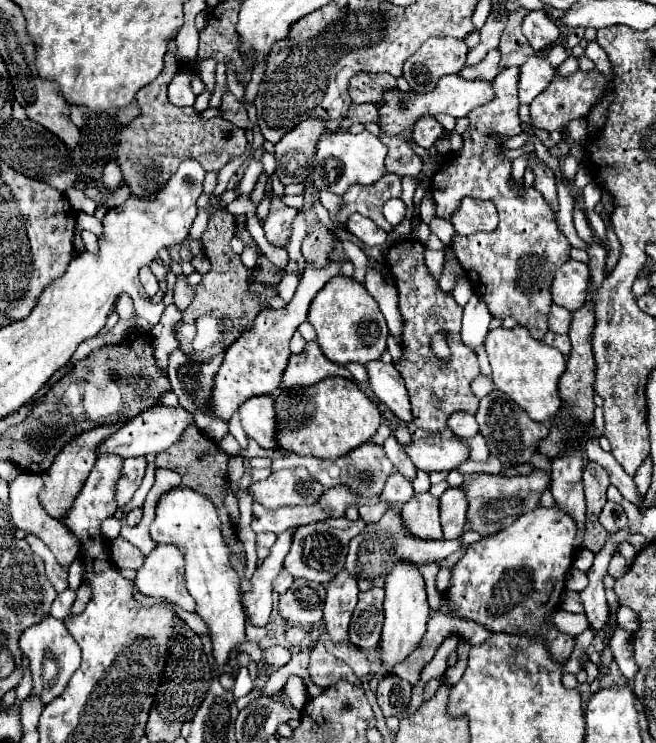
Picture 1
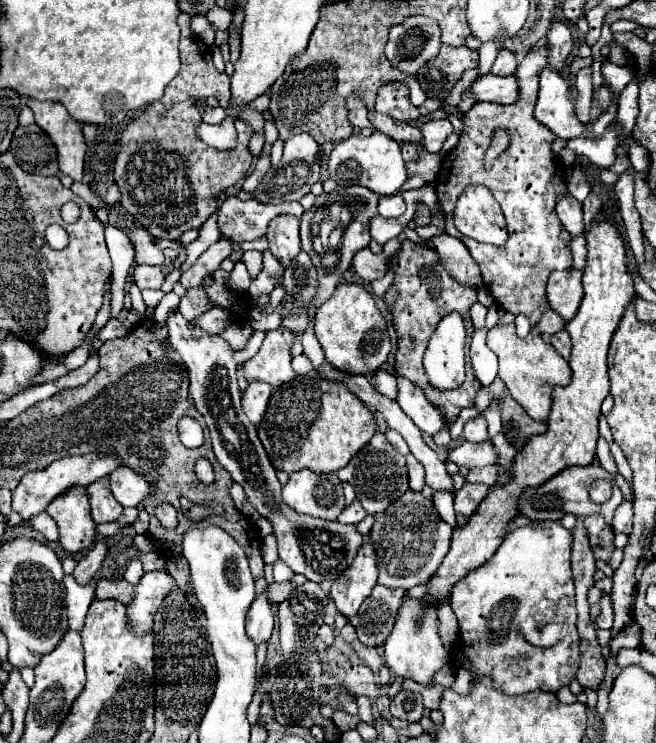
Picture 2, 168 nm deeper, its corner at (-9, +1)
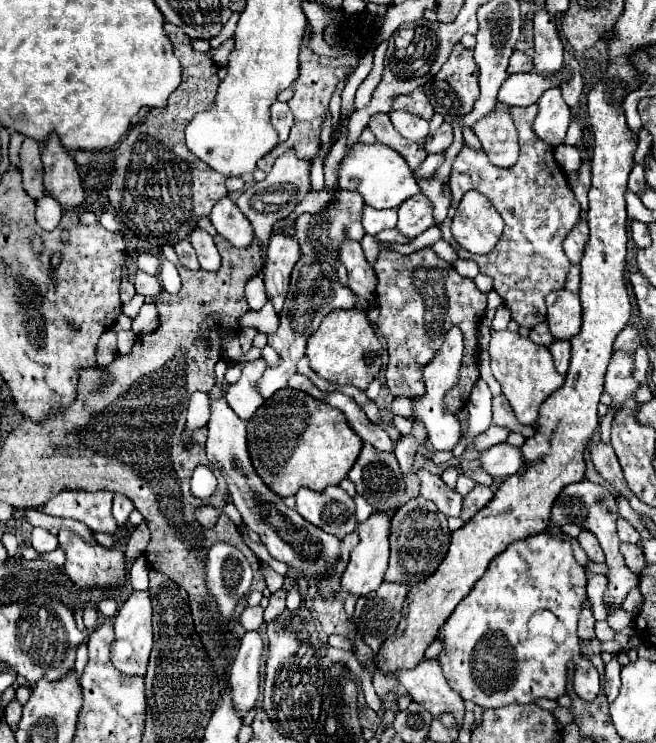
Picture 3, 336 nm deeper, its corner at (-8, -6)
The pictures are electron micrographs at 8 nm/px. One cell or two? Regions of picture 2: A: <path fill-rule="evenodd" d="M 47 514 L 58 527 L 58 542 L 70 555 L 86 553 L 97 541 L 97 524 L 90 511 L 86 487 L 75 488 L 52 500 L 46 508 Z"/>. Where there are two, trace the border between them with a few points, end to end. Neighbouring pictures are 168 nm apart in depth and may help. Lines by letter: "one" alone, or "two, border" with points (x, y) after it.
A: one

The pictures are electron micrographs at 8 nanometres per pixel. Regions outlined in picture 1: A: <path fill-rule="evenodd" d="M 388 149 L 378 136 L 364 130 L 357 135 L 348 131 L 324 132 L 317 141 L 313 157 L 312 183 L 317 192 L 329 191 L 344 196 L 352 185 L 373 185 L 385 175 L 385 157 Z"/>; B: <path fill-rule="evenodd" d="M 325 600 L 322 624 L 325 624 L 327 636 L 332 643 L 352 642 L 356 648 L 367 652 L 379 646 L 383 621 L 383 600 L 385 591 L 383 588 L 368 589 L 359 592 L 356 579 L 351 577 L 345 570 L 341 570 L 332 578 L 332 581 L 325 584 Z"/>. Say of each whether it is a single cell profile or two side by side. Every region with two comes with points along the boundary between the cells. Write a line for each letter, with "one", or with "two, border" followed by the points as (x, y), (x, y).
A: one
B: two, border (359, 592), (349, 621), (349, 641)

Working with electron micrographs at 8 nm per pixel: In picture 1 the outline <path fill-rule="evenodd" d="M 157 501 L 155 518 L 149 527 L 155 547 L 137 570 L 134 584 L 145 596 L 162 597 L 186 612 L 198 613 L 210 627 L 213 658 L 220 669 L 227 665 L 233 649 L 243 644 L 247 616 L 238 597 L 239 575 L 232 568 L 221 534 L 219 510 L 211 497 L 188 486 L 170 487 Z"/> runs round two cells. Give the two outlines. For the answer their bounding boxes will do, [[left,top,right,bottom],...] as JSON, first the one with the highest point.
[[149,486,247,669],[133,542,196,612]]

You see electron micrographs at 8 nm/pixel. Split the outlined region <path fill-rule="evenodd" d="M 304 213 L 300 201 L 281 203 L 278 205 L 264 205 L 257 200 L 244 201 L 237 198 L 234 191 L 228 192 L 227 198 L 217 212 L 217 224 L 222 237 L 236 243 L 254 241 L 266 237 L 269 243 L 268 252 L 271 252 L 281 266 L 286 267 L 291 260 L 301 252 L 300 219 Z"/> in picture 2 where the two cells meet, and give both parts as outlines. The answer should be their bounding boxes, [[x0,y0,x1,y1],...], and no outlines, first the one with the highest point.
[[216,191,303,243],[266,214,301,267]]

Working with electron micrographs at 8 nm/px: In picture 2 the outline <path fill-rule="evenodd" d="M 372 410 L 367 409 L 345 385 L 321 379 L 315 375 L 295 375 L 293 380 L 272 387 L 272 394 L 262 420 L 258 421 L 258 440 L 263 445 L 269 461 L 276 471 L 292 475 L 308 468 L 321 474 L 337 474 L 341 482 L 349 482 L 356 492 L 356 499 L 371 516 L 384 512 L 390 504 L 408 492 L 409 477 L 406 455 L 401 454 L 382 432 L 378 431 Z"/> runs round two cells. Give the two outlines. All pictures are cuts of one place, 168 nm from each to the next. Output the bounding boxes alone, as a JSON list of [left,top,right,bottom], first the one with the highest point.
[[257,375,377,475],[335,431,410,516]]

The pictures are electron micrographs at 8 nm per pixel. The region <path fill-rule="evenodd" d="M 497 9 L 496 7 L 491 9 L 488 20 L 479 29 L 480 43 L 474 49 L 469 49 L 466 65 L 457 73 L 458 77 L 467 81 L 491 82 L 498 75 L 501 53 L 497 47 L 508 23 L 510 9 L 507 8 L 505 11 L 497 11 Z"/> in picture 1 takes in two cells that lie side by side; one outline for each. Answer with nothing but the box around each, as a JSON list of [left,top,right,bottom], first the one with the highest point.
[[466,7,510,64],[457,48,501,81]]

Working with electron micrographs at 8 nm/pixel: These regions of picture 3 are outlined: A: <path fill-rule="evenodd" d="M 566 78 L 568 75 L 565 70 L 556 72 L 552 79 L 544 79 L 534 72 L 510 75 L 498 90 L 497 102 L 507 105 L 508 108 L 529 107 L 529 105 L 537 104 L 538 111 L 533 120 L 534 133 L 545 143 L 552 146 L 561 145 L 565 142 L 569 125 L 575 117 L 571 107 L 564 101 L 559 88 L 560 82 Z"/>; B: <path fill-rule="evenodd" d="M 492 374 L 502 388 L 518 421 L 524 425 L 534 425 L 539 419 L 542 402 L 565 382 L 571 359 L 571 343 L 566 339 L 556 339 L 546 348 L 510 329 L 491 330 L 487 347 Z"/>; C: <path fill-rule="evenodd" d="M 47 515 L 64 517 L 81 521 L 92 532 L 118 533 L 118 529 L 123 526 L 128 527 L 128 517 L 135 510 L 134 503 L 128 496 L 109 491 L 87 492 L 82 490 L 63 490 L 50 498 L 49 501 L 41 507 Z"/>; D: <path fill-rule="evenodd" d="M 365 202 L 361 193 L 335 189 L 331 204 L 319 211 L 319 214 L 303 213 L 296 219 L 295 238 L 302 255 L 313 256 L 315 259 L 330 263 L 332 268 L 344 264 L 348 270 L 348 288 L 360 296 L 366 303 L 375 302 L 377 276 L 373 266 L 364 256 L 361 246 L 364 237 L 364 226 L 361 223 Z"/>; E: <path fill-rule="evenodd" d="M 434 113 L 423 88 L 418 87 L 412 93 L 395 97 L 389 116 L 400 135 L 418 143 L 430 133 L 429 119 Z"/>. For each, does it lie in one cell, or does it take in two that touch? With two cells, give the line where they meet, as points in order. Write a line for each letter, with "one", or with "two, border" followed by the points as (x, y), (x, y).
A: two, border (558, 86), (550, 86), (537, 99), (537, 103)
B: two, border (548, 348), (555, 368), (564, 376)
C: two, border (114, 494), (111, 512), (119, 527)
D: two, border (360, 242), (346, 239), (339, 246), (338, 260), (340, 262)
E: two, border (391, 110), (402, 110), (428, 120)

